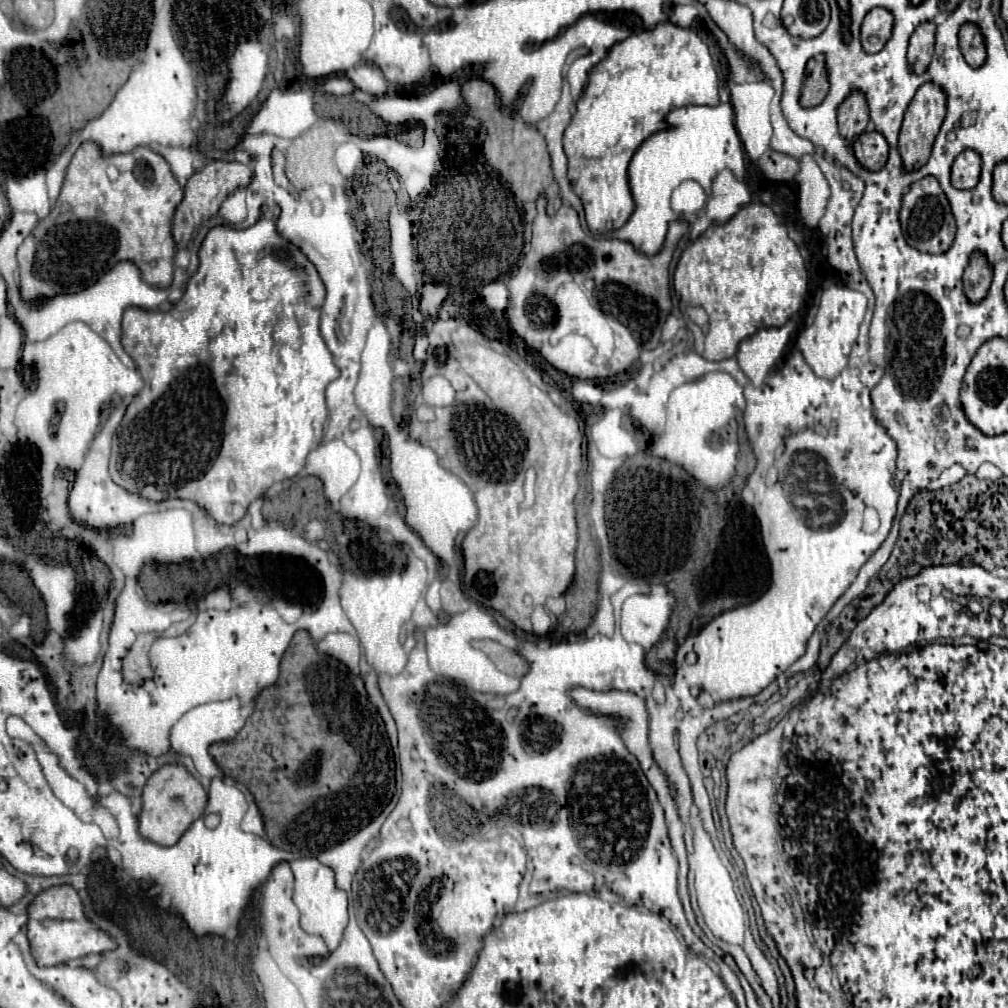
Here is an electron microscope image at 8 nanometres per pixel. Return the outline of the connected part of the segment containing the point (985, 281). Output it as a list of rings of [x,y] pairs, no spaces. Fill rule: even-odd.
[[[975,253],[963,275],[965,297],[971,303],[979,303],[987,295],[989,285],[991,285],[991,267],[981,253]]]

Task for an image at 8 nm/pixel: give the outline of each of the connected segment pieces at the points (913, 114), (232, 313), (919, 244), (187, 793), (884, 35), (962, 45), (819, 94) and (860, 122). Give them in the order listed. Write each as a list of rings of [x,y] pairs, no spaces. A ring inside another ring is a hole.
[[[925,83],[923,87],[917,89],[913,101],[909,103],[909,107],[905,111],[901,133],[899,133],[899,155],[901,155],[905,171],[915,171],[929,161],[931,147],[939,133],[943,117],[945,117],[945,93],[937,85]]]
[[[277,215],[273,219],[259,219],[249,229],[233,229],[227,225],[213,227],[203,239],[199,251],[199,271],[189,279],[183,299],[177,305],[173,305],[171,311],[149,313],[141,309],[127,309],[123,315],[123,347],[139,367],[145,387],[129,403],[121,427],[117,431],[117,449],[113,449],[109,463],[111,479],[125,491],[137,493],[155,503],[173,497],[191,499],[221,525],[233,525],[239,519],[243,519],[247,507],[257,497],[261,497],[265,489],[271,487],[271,483],[291,479],[303,469],[307,455],[323,439],[323,423],[327,419],[325,389],[333,379],[339,377],[339,369],[333,363],[333,355],[319,333],[319,315],[325,299],[325,285],[319,279],[315,265],[295,245],[285,241],[275,231],[275,219]]]
[[[923,177],[921,181],[911,185],[909,193],[903,197],[899,219],[901,219],[905,241],[917,251],[939,255],[945,253],[955,239],[955,219],[951,213],[951,205],[935,177]]]
[[[163,765],[149,777],[147,785],[143,787],[141,801],[143,801],[139,813],[141,837],[157,845],[175,845],[181,833],[185,833],[185,829],[189,829],[189,825],[205,811],[207,793],[183,765]]]
[[[871,9],[861,25],[861,47],[865,53],[879,53],[891,37],[893,15],[887,9]]]
[[[965,23],[959,31],[959,49],[965,57],[965,61],[977,69],[985,63],[985,43],[983,43],[983,35],[977,29],[977,25],[973,23]]]
[[[809,59],[799,103],[803,107],[815,107],[825,99],[827,91],[829,91],[829,79],[825,71],[825,63],[821,59]]]
[[[855,91],[851,93],[839,107],[837,113],[837,121],[839,121],[839,133],[843,139],[855,139],[859,137],[867,123],[869,123],[869,109],[867,109],[867,101],[865,97]]]

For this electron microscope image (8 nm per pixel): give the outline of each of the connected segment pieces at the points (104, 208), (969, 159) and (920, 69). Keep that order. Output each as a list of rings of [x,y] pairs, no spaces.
[[[83,143],[67,167],[61,195],[49,213],[49,219],[55,223],[37,223],[33,235],[29,235],[17,251],[21,297],[27,303],[41,303],[47,297],[61,293],[79,293],[81,289],[97,283],[97,279],[101,279],[119,261],[133,261],[141,271],[143,281],[151,283],[153,287],[169,287],[173,279],[175,255],[171,223],[181,197],[183,187],[173,177],[167,161],[149,147],[137,147],[131,153],[103,157],[95,143]]]
[[[973,149],[957,155],[951,167],[951,185],[955,189],[973,189],[981,175],[981,157]]]
[[[933,23],[919,25],[909,39],[907,51],[907,61],[913,73],[921,75],[927,71],[933,57],[933,45],[935,45],[935,25]]]

